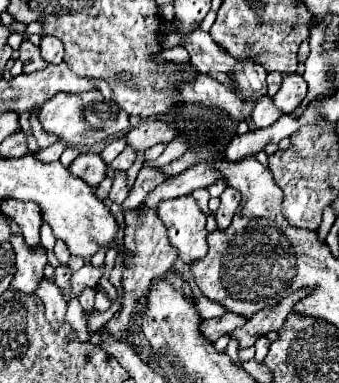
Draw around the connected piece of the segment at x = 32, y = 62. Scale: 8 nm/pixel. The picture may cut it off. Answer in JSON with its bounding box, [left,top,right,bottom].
[18,38,48,74]

